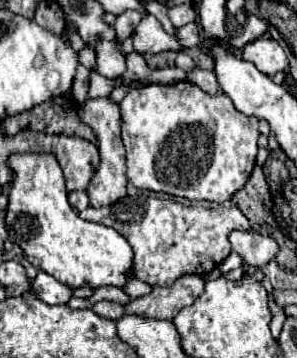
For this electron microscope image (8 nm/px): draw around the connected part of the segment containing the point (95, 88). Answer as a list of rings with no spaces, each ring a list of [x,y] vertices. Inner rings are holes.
[[[90,69],[90,71],[92,71],[92,73],[90,73],[90,91],[88,91],[88,95],[90,95],[92,99],[96,99],[96,97],[106,97],[106,95],[112,93],[114,87],[120,87],[118,83],[112,83],[110,79],[106,79],[106,77],[94,71],[94,69]]]

